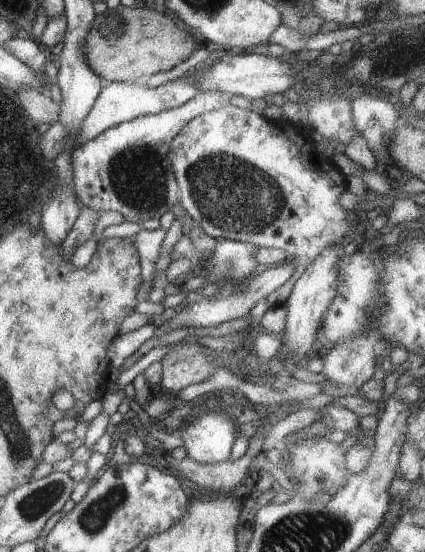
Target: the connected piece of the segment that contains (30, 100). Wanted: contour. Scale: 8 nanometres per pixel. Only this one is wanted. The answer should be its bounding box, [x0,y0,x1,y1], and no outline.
[17,87,60,124]

